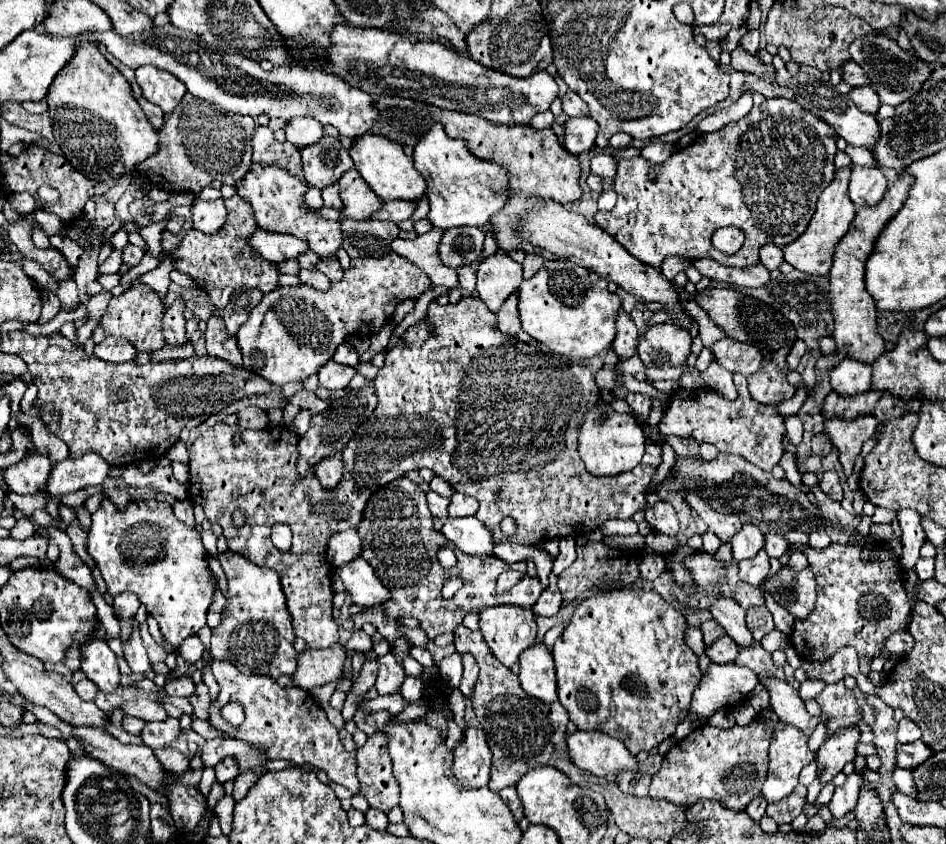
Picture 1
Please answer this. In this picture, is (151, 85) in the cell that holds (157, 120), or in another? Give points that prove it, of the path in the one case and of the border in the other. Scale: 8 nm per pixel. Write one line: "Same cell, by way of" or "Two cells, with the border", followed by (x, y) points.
Two cells, with the border (143, 96), (150, 103), (156, 104), (159, 108), (161, 108), (161, 110), (164, 113)

